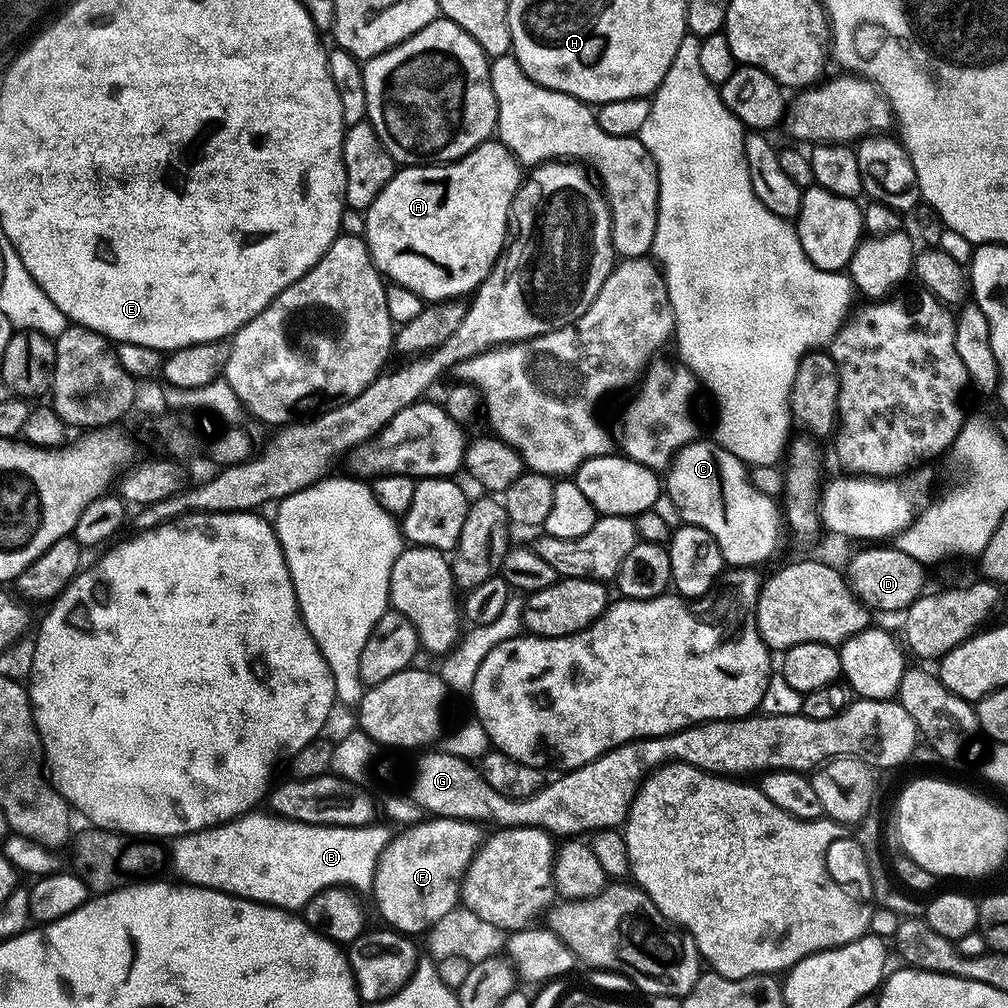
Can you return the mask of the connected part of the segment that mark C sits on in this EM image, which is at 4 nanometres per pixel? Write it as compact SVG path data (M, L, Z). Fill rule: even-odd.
M697 438L692 441L691 444L687 444L684 449L676 455L671 464L666 470L668 480L666 476L666 496L672 499L672 504L676 507L676 512L681 517L679 518L685 524L693 524L698 526L702 530L706 530L706 534L710 534L710 538L714 538L714 542L718 542L718 546L722 550L725 561L732 566L760 566L763 560L768 560L776 552L776 547L780 544L780 531L786 527L785 521L780 521L780 514L782 518L782 508L776 505L777 501L773 497L768 496L762 489L759 488L752 481L752 474L749 465L743 464L738 458L734 458L734 454L730 454L730 450L722 450L722 446L713 442L711 439L703 440L703 438Z

